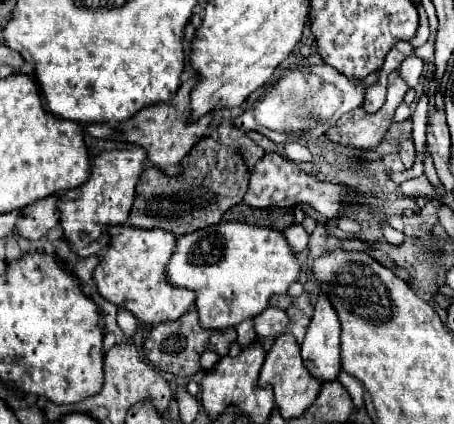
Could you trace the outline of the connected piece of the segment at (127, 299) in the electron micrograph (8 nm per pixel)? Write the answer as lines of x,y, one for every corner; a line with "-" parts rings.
131,226
107,228
109,248
101,252
101,262
93,272
99,294
111,304
129,310
141,324
173,322
183,316
195,302
195,292
187,288
173,288
163,280
165,264
175,248
175,234
163,230
139,230

